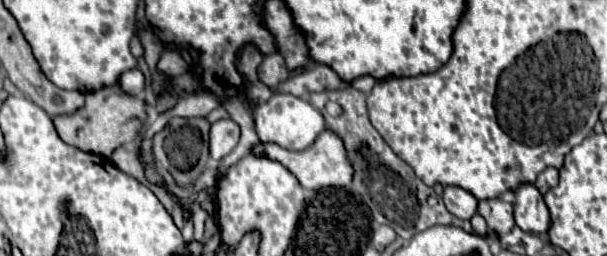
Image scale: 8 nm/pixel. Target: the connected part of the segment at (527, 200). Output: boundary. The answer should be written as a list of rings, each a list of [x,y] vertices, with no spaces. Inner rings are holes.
[[[522,183],[516,191],[514,219],[516,225],[530,233],[548,231],[548,209],[544,207],[542,193],[532,183]]]

